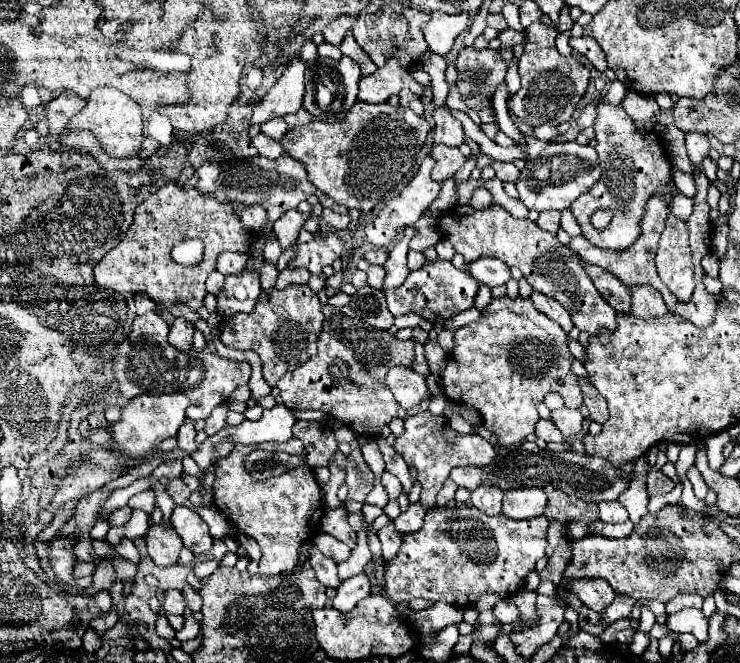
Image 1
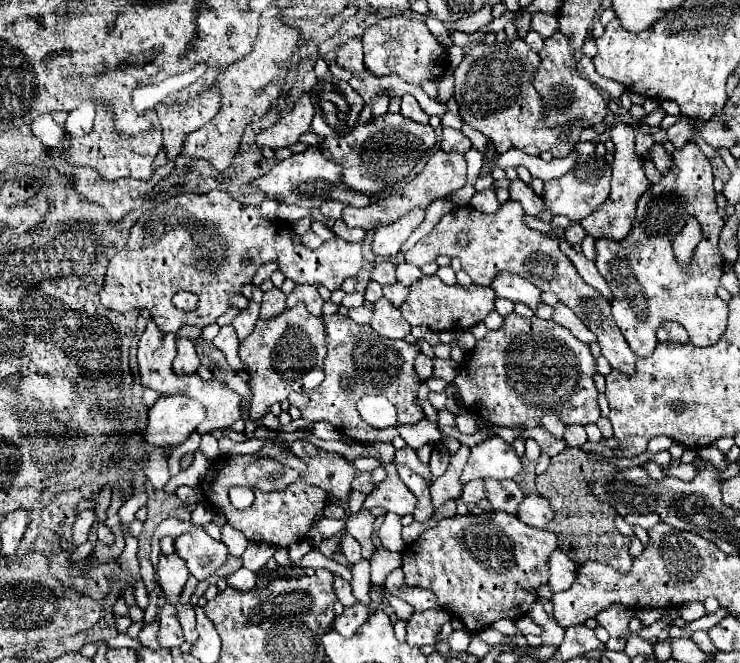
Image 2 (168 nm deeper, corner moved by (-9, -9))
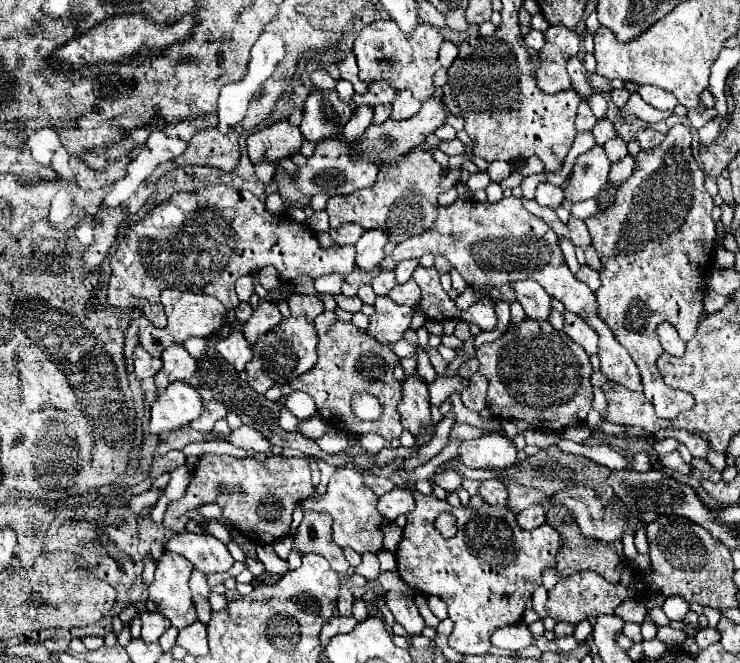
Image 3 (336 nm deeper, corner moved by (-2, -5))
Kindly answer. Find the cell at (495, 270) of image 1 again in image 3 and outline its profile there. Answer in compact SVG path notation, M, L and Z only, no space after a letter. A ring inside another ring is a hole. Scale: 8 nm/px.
M516 281L510 283L516 291L516 301L524 307L526 317L530 319L548 319L550 313L550 295L536 281Z

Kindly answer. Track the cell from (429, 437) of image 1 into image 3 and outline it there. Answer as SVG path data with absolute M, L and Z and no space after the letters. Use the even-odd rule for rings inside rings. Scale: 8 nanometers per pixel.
M498 433L462 441L458 452L460 463L470 469L508 469L518 459L516 445Z

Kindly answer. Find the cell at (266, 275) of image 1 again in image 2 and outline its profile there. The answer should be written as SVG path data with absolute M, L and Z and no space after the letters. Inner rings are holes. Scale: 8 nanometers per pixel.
M271 289L263 295L263 301L261 301L261 313L259 313L259 319L271 319L271 317L277 317L285 311L285 295L281 289Z

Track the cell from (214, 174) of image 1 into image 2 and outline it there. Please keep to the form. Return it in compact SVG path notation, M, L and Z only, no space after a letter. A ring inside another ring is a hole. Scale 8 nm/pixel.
M309 147L303 153L297 153L297 155L291 155L289 159L285 159L285 161L279 161L271 169L271 173L257 179L255 185L259 189L263 189L269 199L275 199L275 201L287 203L287 205L303 203L303 201L309 201L309 199L335 199L335 201L341 201L341 203L351 203L353 207L367 207L367 203L371 199L371 195L347 187L343 183L339 163L329 161L321 153L319 147Z

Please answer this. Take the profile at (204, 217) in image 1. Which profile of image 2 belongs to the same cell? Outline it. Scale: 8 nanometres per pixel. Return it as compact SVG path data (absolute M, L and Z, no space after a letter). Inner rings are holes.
M215 189L203 195L183 193L167 199L165 203L153 205L141 213L141 217L131 229L131 237L125 249L109 261L105 287L101 289L99 297L105 307L119 313L147 309L157 327L165 333L175 333L183 323L195 323L197 327L205 327L209 323L215 323L215 319L231 307L231 299L241 293L241 287L245 283L251 283L257 269L267 261L275 261L279 269L285 273L285 277L291 277L295 283L321 283L329 291L335 291L341 287L345 279L355 277L359 273L361 245L343 243L343 239L333 237L313 251L301 243L301 237L293 231L293 227L287 221L283 223L281 219L277 219L273 223L261 215L259 207L241 205L225 191ZM181 289L199 295L199 307L195 309L195 315L183 315L183 311L173 307L171 295L175 295L175 291Z

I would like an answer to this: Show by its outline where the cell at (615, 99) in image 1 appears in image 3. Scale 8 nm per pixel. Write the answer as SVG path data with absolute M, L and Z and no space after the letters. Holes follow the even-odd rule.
M621 138L608 140L603 149L611 162L619 161L628 154L627 143Z

